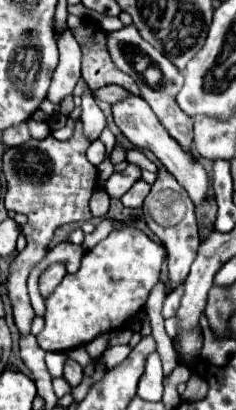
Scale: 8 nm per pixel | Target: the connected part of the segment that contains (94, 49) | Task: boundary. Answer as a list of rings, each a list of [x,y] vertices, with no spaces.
[[[84,19],[84,25],[80,29],[72,29],[72,33],[82,47],[82,77],[92,91],[116,83],[126,87],[130,93],[138,95],[136,81],[130,75],[122,73],[118,67],[114,67],[114,63],[110,61],[110,55],[106,53],[108,33],[102,27]]]

